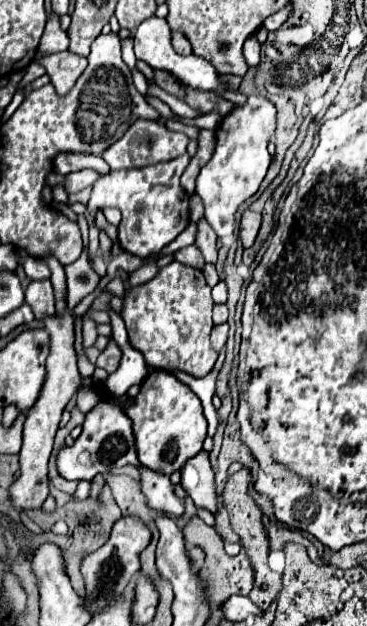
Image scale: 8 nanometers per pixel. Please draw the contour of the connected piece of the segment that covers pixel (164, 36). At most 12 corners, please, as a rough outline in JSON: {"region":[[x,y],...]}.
{"region":[[165,19],[135,31],[135,57],[195,91],[223,91],[203,57],[175,53]]}

